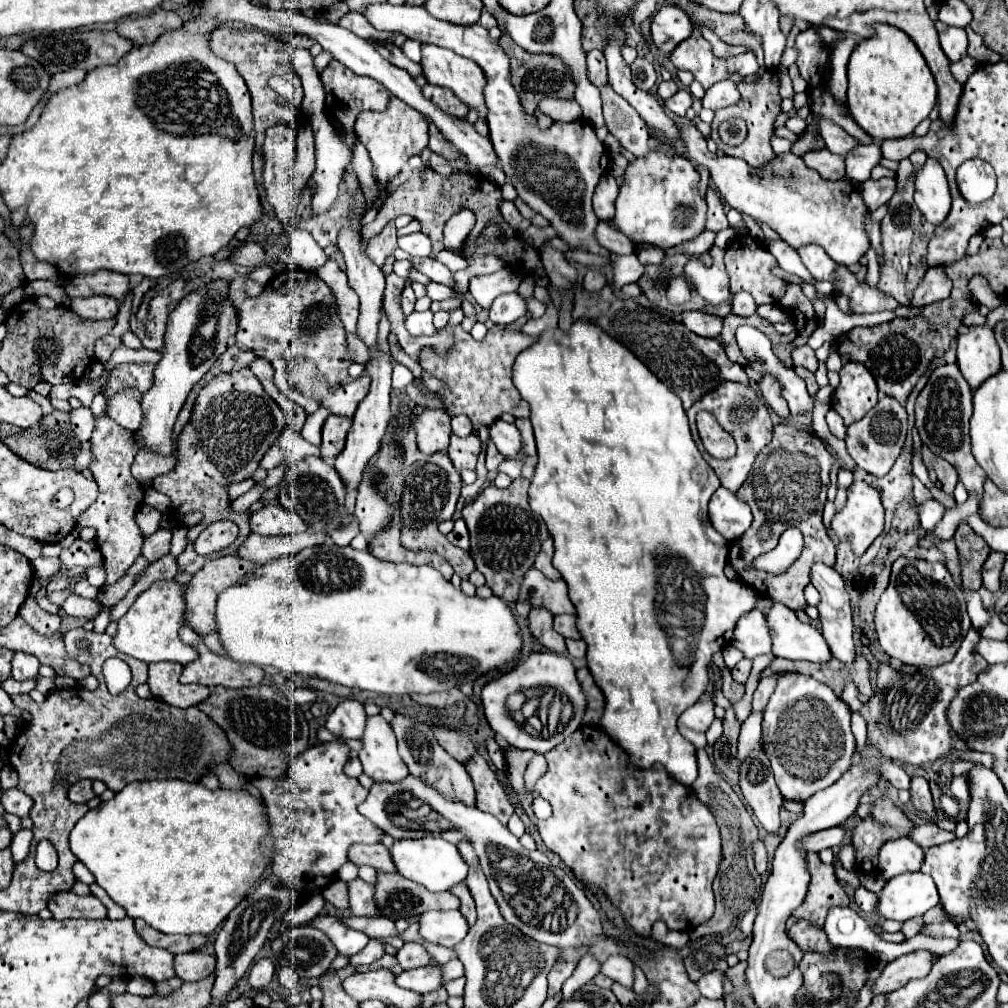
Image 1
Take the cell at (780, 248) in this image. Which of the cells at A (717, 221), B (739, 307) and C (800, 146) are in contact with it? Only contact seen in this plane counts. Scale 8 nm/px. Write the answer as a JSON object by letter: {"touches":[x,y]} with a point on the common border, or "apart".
{"A":"apart","B":"apart","C":"apart"}

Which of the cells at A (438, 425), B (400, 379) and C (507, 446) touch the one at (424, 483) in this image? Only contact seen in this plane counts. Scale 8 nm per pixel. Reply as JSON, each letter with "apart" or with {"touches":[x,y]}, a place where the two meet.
{"A":{"touches":[436,451]},"B":"apart","C":"apart"}

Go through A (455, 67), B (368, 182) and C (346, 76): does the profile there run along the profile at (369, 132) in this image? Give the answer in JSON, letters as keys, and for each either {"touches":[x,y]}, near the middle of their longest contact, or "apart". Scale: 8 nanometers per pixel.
{"A":"apart","B":{"touches":[367,153]},"C":{"touches":[370,110]}}

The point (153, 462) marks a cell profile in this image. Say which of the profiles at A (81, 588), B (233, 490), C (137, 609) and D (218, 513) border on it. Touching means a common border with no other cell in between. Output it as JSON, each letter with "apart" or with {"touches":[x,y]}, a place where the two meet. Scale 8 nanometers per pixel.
{"A":"apart","B":"apart","C":"apart","D":{"touches":[165,473]}}

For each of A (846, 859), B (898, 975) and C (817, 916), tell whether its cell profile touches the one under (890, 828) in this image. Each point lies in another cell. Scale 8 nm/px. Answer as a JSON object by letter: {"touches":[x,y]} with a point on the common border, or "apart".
{"A":{"touches":[855,855]},"B":"apart","C":"apart"}

